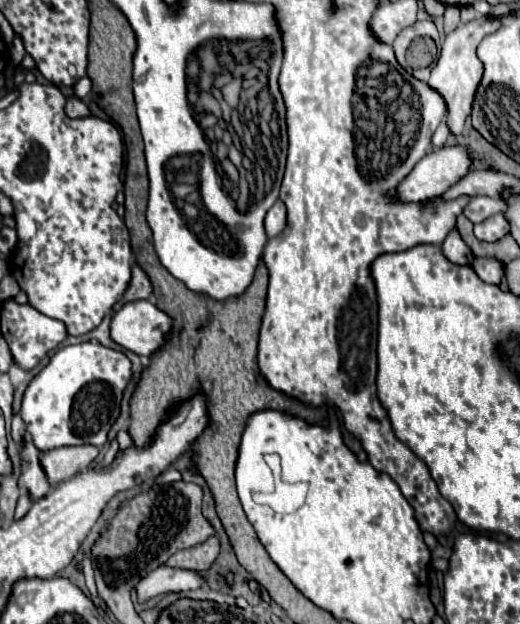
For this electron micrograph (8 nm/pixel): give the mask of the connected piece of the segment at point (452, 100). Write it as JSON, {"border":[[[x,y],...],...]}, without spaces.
{"border":[[[477,17],[469,23],[463,23],[459,25],[455,31],[451,31],[445,41],[443,41],[443,47],[441,47],[441,55],[439,55],[439,61],[435,65],[435,69],[431,71],[431,77],[429,77],[429,85],[433,89],[437,89],[443,99],[447,101],[447,107],[449,107],[449,113],[447,113],[447,123],[449,123],[449,129],[451,133],[459,135],[463,131],[463,125],[465,125],[465,119],[471,115],[471,109],[473,109],[473,99],[475,99],[475,93],[477,93],[477,87],[481,83],[481,77],[483,77],[483,63],[479,61],[477,57],[477,45],[481,43],[481,39],[485,35],[491,35],[493,31],[497,31],[499,27],[503,25],[503,19],[489,19],[487,17]]]}

